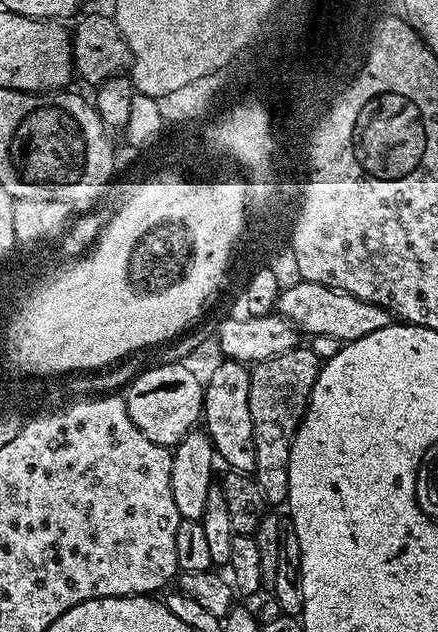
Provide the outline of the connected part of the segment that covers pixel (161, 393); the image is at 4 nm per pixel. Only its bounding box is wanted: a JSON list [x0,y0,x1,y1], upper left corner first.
[123,362,205,446]

